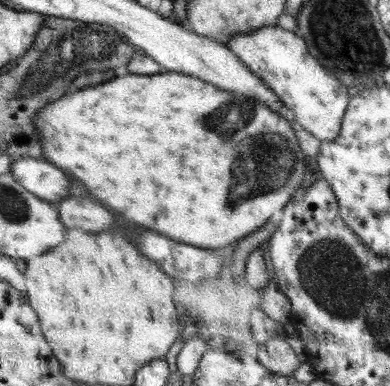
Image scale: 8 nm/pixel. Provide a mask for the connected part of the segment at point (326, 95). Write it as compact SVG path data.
M279 25L263 26L249 34L235 34L226 46L269 86L269 91L283 107L293 111L295 122L301 129L321 142L337 139L350 102L350 86L338 81L309 54L307 44L300 35Z

